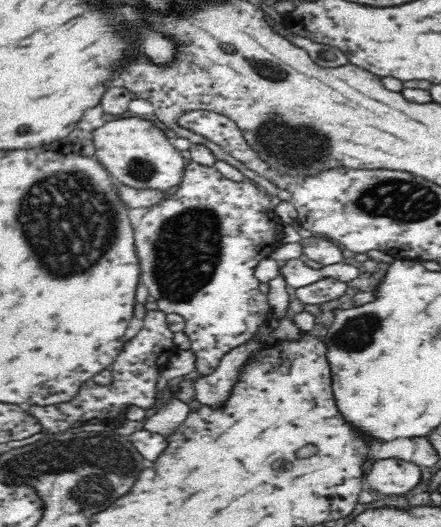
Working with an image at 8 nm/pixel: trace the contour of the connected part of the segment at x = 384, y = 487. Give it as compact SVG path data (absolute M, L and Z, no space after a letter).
M382 459L376 461L366 475L370 489L384 495L402 495L420 483L420 467L414 462L401 459Z

